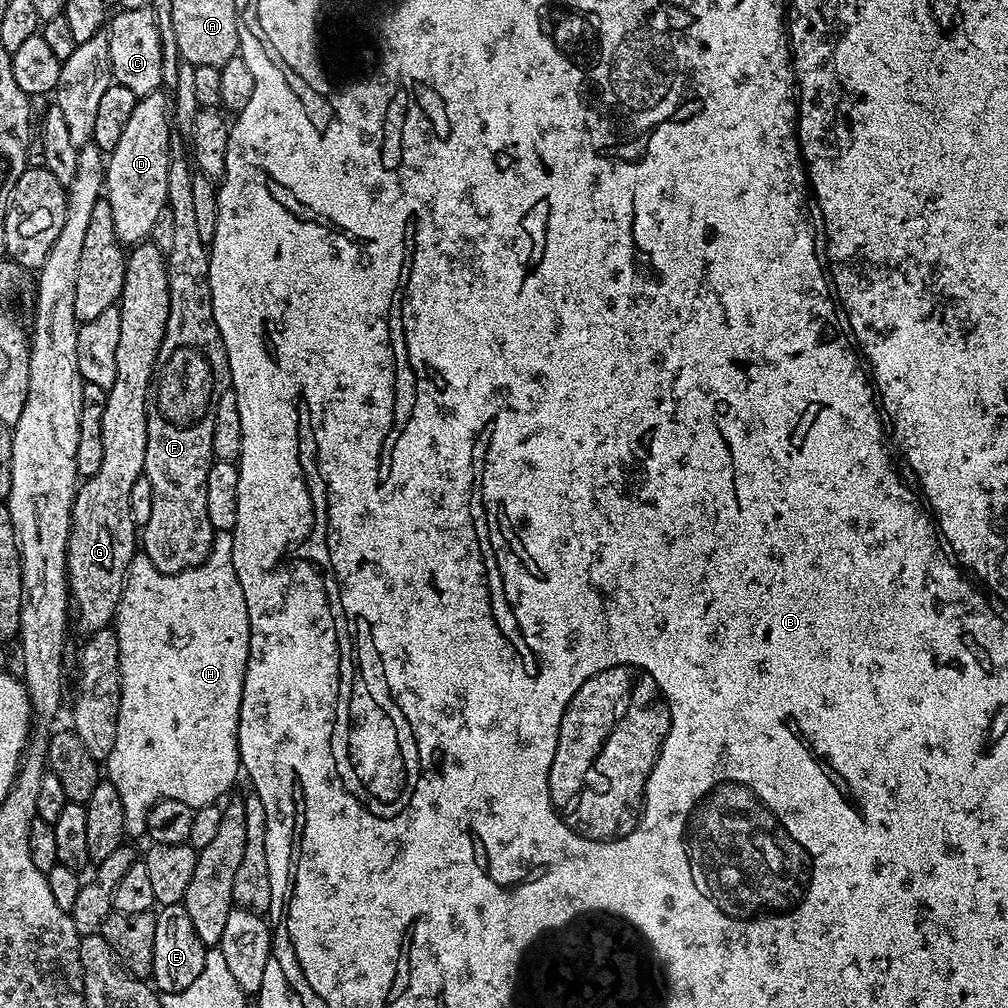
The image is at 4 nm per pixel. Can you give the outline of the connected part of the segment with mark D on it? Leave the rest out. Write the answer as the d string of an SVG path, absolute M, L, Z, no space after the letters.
M163 91L151 92L149 96L141 96L134 106L134 114L130 114L130 122L126 122L126 130L122 130L122 139L110 153L104 169L104 192L110 206L110 214L114 214L114 226L121 244L135 246L147 241L152 234L154 222L158 222L158 213L168 202L166 178L168 167L172 161L170 154L170 138L174 135L174 124L170 119L170 100L164 97Z

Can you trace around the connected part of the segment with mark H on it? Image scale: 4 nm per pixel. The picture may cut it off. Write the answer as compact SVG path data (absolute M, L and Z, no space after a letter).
M216 532L210 554L195 568L159 572L148 556L132 557L114 621L120 663L120 705L118 734L106 761L106 779L122 797L125 833L143 837L145 815L158 800L178 798L178 802L186 802L186 806L194 809L223 801L236 775L241 775L236 735L248 661L250 618L242 586L238 586L238 574L234 574L233 550L231 532Z

